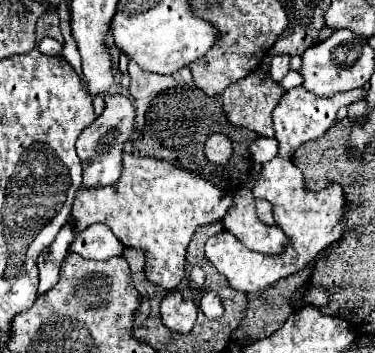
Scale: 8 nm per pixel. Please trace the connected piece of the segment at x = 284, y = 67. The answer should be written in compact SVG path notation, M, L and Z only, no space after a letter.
M277 55L271 59L271 79L281 81L289 73L289 55Z

